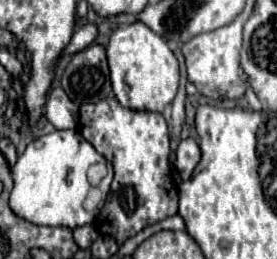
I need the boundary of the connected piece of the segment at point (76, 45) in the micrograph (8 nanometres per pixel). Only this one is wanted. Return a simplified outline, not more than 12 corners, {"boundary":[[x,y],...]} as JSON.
{"boundary":[[91,23],[77,27],[65,55],[89,47],[97,35],[97,27]]}

